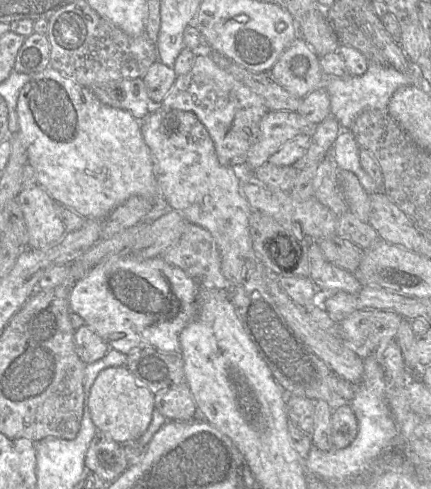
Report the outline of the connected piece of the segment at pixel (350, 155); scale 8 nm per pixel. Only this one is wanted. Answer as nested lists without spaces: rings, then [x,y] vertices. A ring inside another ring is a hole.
[[[342,130],[339,133],[331,151],[339,170],[354,173],[369,194],[382,190],[376,186],[373,179],[362,168],[359,154],[360,148],[350,130]]]

